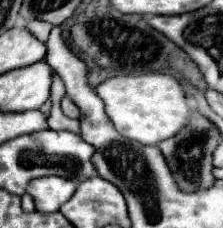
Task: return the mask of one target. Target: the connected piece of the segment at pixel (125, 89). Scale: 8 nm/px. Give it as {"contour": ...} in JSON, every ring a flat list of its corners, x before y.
{"contour":[[142,73,112,77,102,81,96,87,96,93,104,101,106,115,114,123,116,131,142,145,158,145,160,141,176,135,184,121,188,123,190,107,186,105,182,85,172,75]]}

